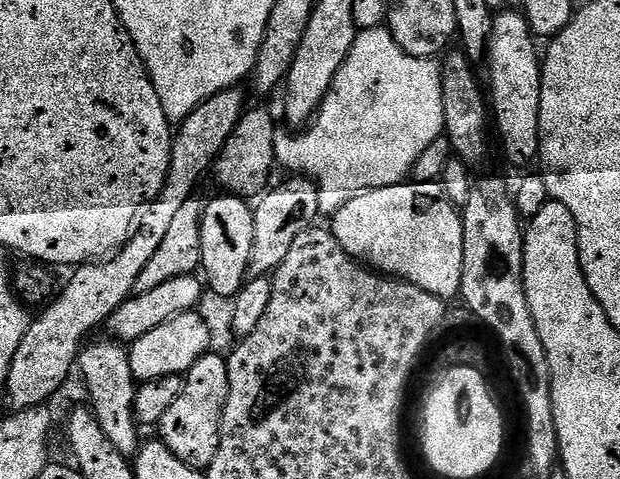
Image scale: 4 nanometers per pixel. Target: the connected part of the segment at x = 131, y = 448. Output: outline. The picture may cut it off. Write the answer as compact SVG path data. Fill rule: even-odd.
M116 340L101 341L98 345L86 344L79 354L79 373L85 380L85 389L89 392L88 404L99 427L103 427L103 435L111 439L111 443L126 459L136 458L139 452L137 418L133 416L133 404L139 385L133 379L129 354L124 344Z

